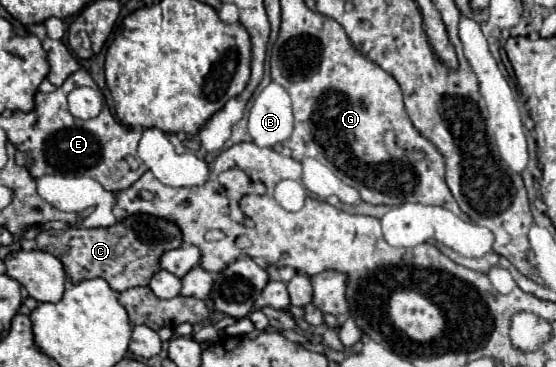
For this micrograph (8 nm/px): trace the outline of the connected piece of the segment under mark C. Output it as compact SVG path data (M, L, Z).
M130 215L124 221L118 221L116 225L106 227L106 229L60 229L60 231L48 229L48 231L40 231L40 235L36 237L36 245L40 251L52 253L54 257L58 257L62 261L70 283L80 283L84 279L102 277L110 285L112 291L120 293L120 291L126 291L132 287L148 285L152 275L156 271L160 271L162 253L182 247L182 233L180 233L178 225L168 219L160 219L154 215Z

